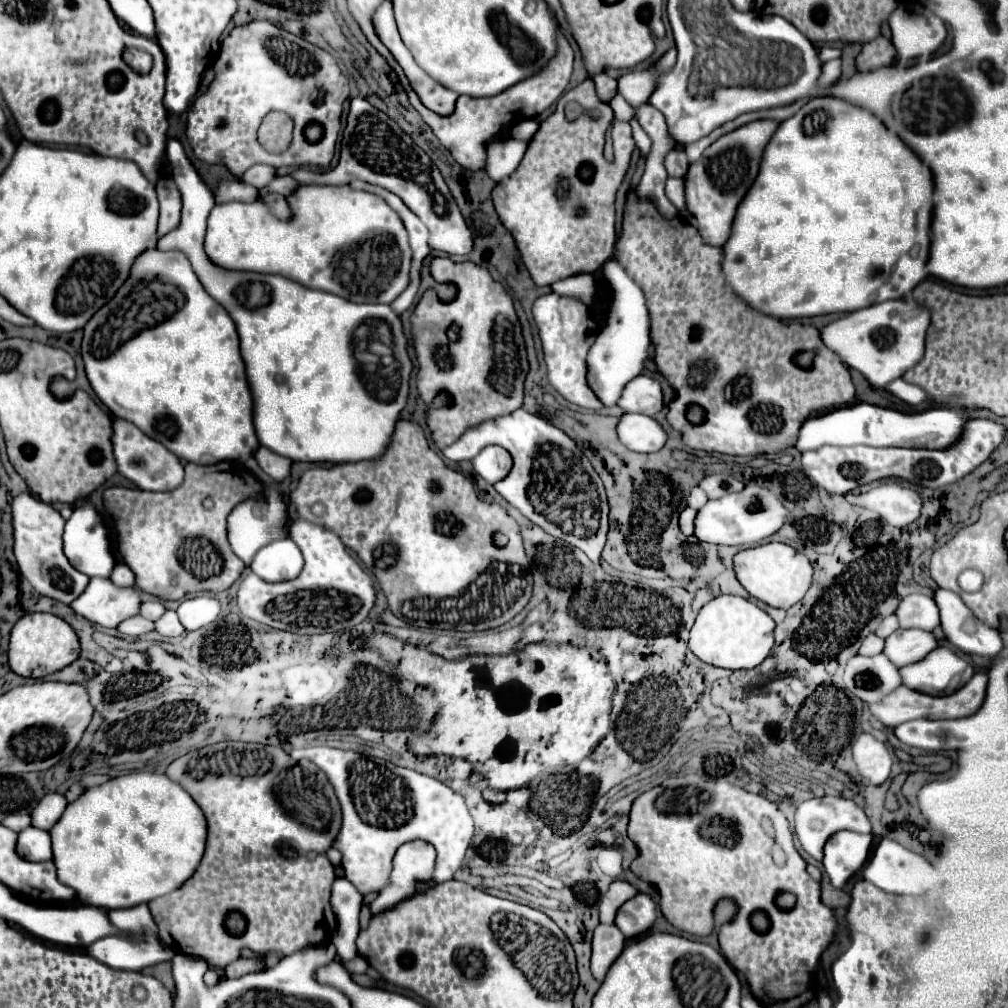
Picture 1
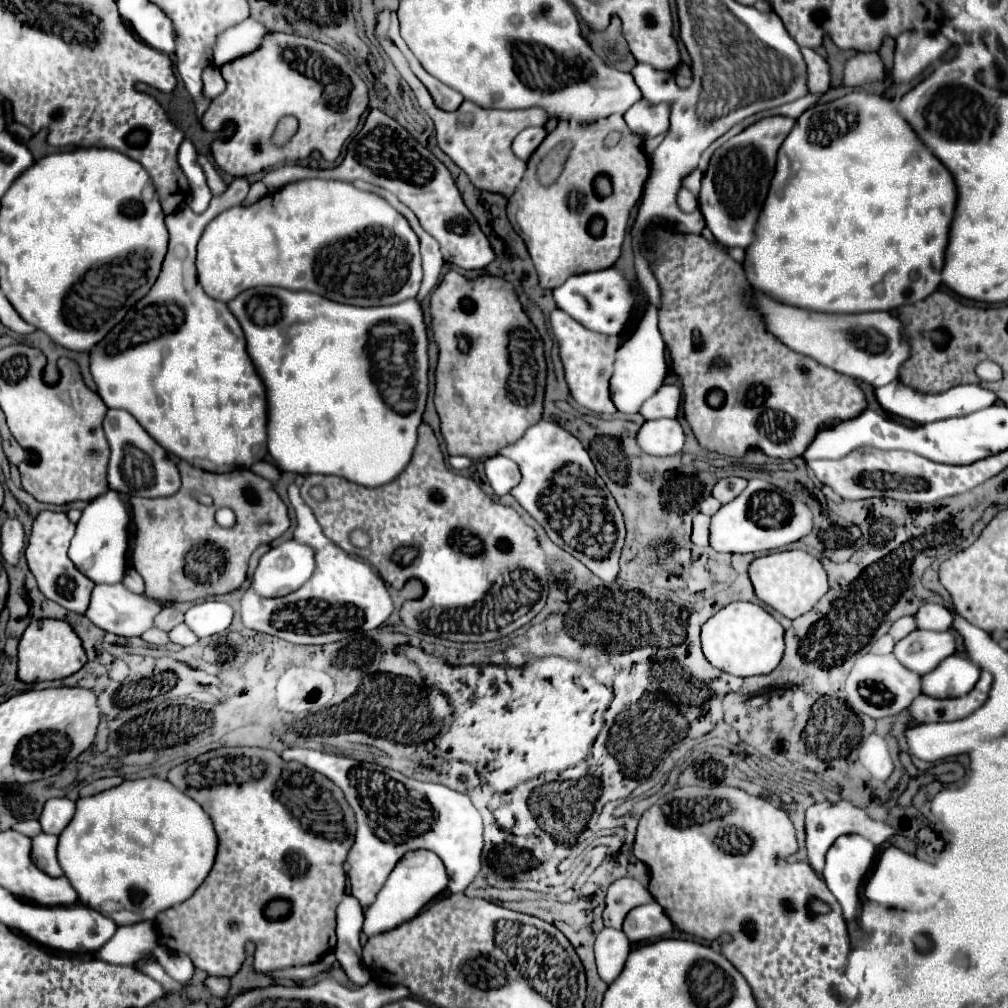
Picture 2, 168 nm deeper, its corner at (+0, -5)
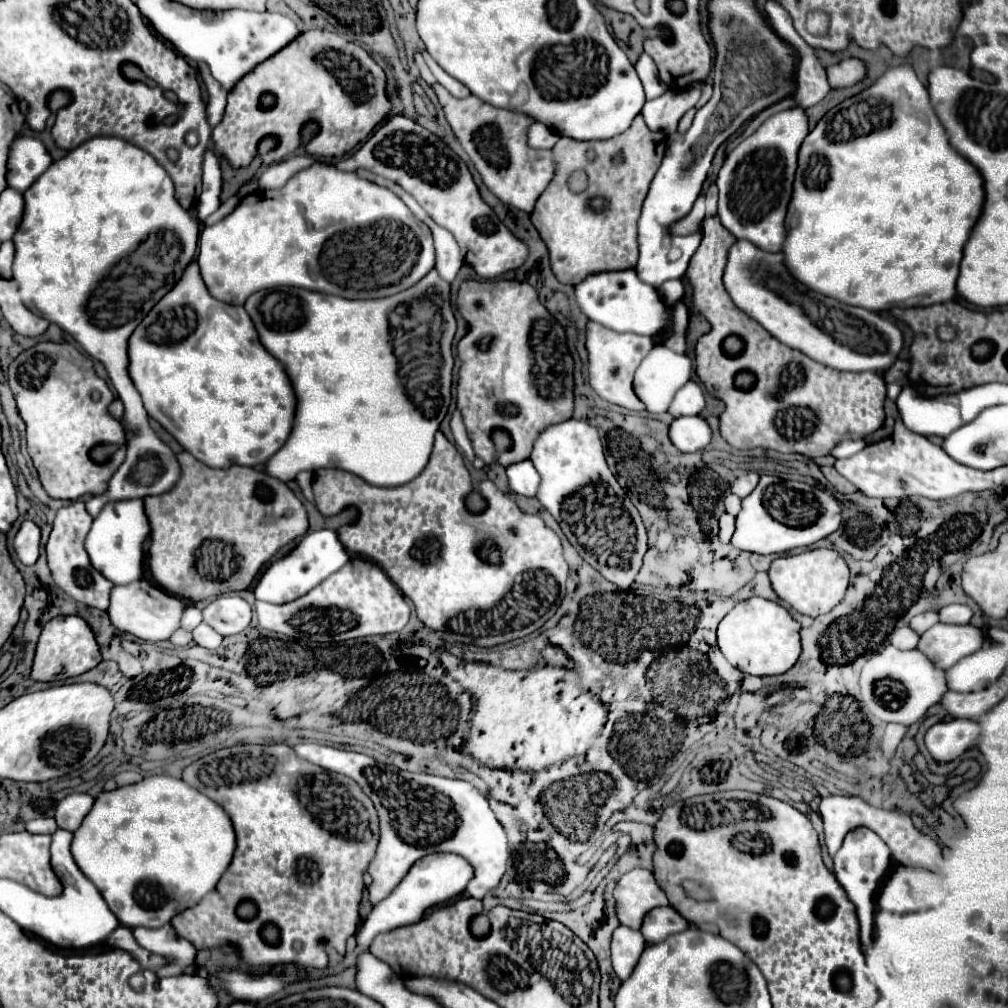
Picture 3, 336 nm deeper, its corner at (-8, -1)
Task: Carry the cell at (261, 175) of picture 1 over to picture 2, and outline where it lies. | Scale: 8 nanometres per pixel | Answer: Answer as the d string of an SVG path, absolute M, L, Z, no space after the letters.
M236 178L226 188L224 194L212 198L206 212L194 214L186 206L186 210L178 210L166 216L170 246L156 284L148 292L148 296L142 298L130 310L124 322L118 324L100 344L96 344L96 348L90 354L90 370L104 404L108 408L122 408L132 412L132 416L142 424L142 428L154 440L158 440L158 444L164 450L176 454L180 460L186 460L188 464L202 468L206 472L232 472L234 468L250 468L254 462L264 460L268 454L266 448L268 404L264 382L258 376L246 352L246 340L240 322L234 318L234 314L228 310L224 302L206 296L206 292L196 280L194 266L196 244L206 224L220 212L242 204L248 194L248 188L250 184L244 178Z

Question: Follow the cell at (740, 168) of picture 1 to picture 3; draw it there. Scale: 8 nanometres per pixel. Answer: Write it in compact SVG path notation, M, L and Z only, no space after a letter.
M802 108L770 116L754 134L744 138L724 160L716 186L720 190L718 216L738 240L750 240L766 252L780 252L784 240L784 216L792 196L798 148L808 132Z

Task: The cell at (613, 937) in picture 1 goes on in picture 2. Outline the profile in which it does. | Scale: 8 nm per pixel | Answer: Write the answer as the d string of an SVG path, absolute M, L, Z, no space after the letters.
M604 928L596 938L596 964L598 974L606 984L612 984L630 954L630 942L622 930Z

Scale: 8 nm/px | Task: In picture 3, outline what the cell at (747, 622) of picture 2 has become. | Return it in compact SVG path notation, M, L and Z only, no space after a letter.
M750 598L738 602L718 626L718 646L726 660L752 676L784 674L800 656L800 624L776 602Z

